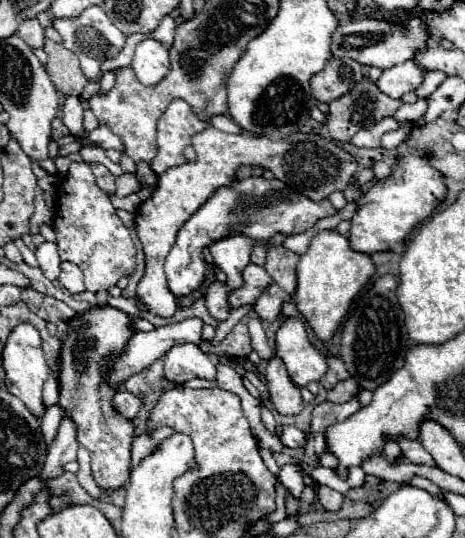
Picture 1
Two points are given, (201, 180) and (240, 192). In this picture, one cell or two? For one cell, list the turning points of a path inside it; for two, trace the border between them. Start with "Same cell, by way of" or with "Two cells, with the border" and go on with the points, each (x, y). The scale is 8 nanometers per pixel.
Two cells, with the border (169, 253), (171, 247), (176, 243), (179, 229), (213, 196), (215, 191), (218, 191), (221, 187), (233, 186), (237, 179)

